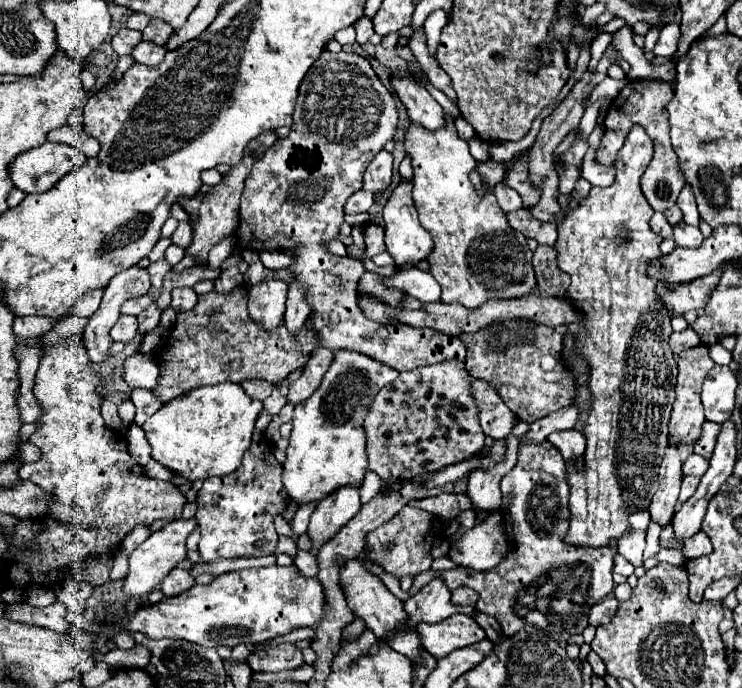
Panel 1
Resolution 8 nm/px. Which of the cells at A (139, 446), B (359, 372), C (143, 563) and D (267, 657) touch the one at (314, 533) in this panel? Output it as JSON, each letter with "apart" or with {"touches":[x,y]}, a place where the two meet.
{"A":"apart","B":{"touches":[337,489]},"C":"apart","D":"apart"}

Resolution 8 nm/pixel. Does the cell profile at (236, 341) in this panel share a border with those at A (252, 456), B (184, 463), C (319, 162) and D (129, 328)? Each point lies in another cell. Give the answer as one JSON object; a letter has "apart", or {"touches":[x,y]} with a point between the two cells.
{"A":"apart","B":{"touches":[201,386]},"C":{"touches":[315,332]},"D":"apart"}

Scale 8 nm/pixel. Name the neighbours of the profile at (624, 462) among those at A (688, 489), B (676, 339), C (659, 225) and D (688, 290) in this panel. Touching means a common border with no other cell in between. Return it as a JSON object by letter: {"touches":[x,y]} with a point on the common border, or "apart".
{"A":"apart","B":{"touches":[670,346]},"C":{"touches":[651,228]},"D":{"touches":[664,304]}}

